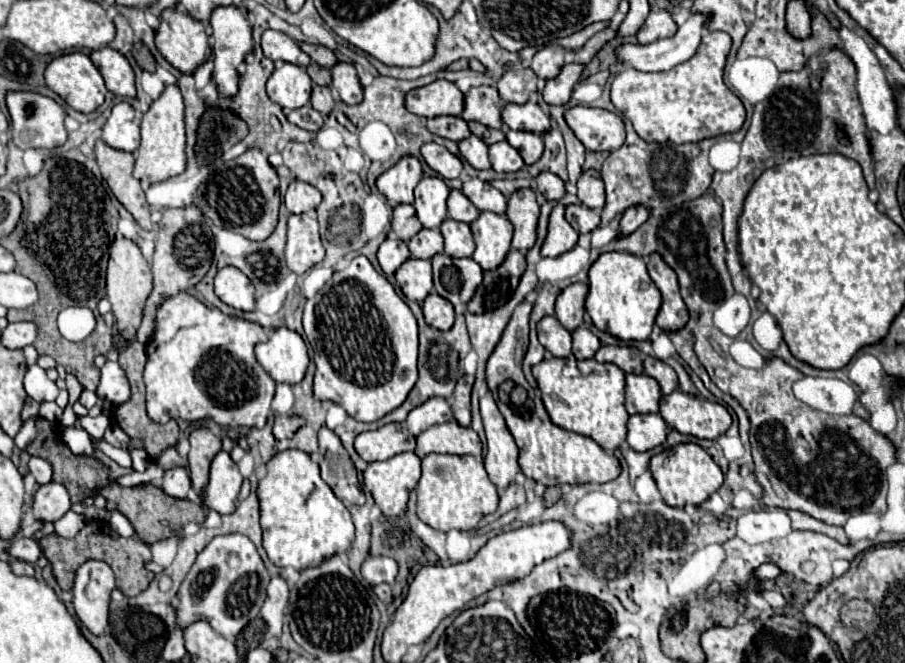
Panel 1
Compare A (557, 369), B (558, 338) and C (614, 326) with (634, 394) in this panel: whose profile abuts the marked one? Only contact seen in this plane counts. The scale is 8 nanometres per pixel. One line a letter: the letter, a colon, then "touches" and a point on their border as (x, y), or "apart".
A: touches (625, 395)
B: apart
C: apart

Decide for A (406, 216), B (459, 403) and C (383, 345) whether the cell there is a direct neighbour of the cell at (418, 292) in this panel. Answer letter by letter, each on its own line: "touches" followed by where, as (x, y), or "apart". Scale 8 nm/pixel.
A: apart
B: apart
C: touches (397, 289)

